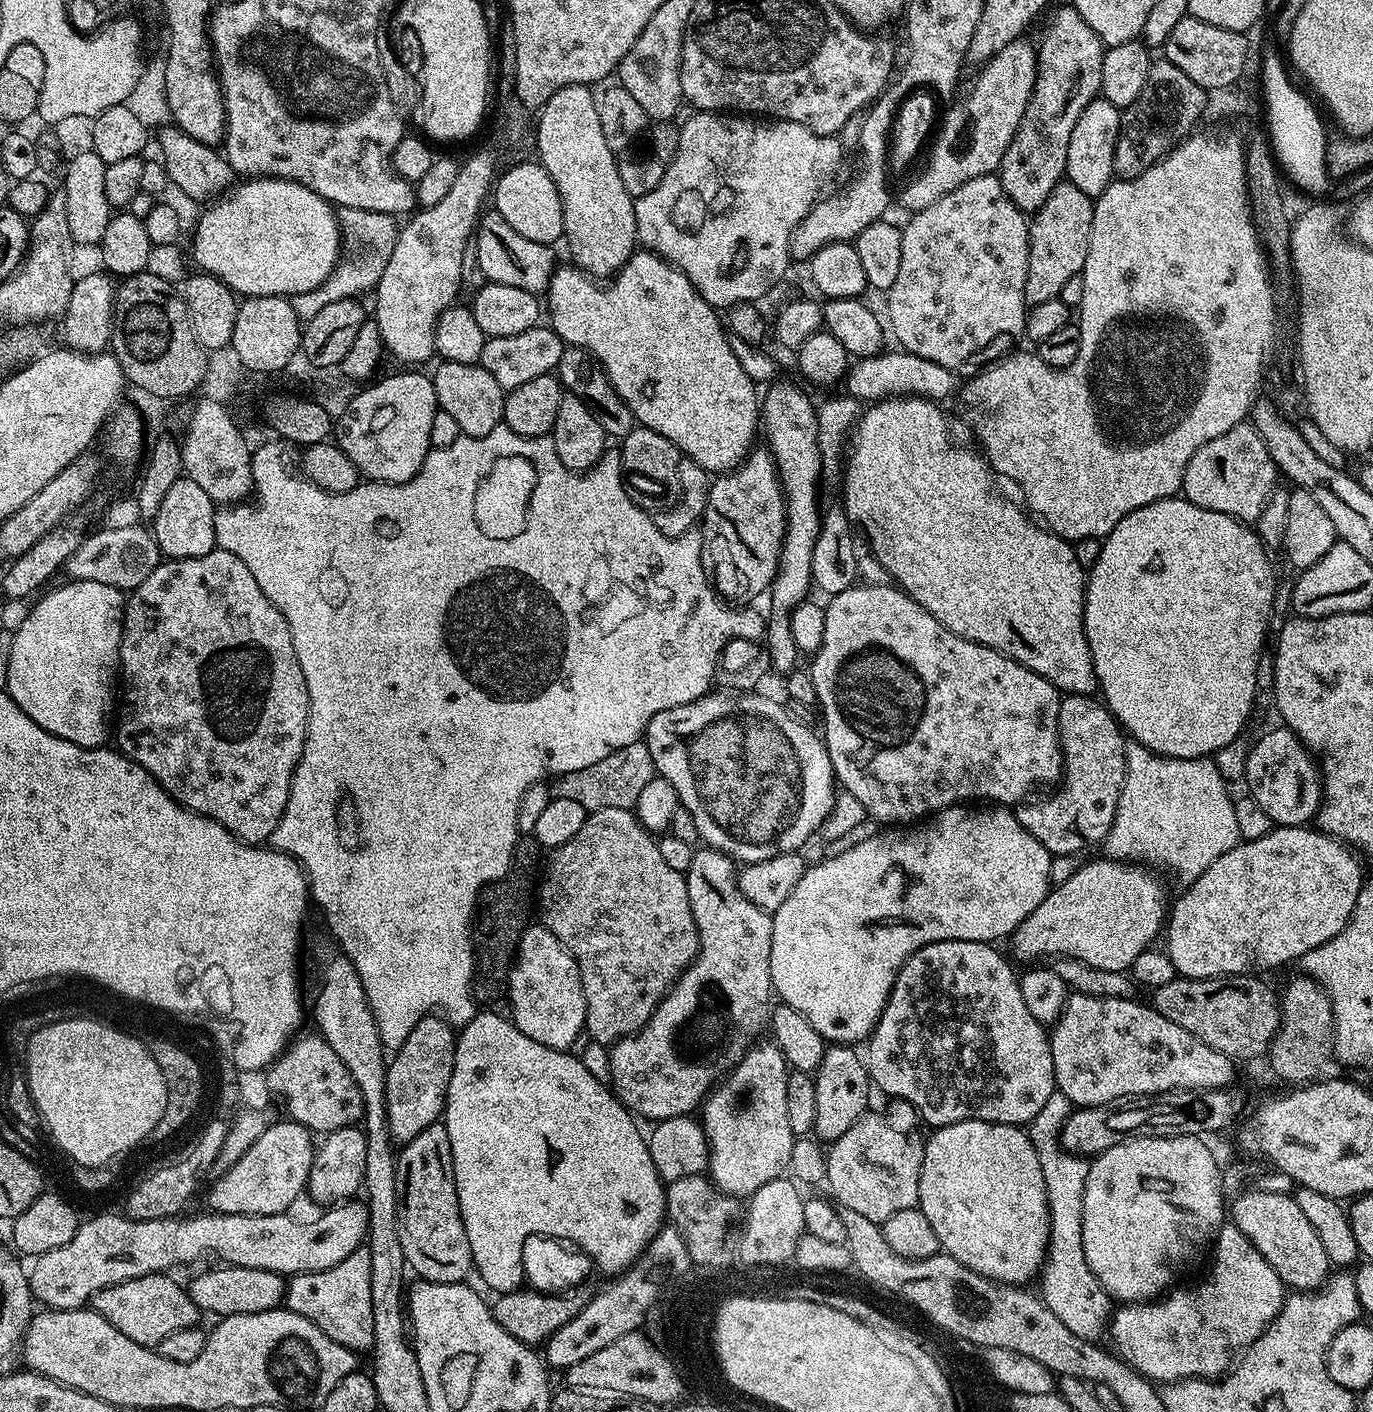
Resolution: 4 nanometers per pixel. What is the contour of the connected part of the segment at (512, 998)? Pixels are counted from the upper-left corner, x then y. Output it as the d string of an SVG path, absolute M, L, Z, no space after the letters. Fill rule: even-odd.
M539 922L533 924L533 928L525 927L521 931L506 973L508 1004L512 1007L510 1019L526 1038L534 1038L542 1046L568 1050L580 1032L582 1036L585 1031L584 1019L588 1013L578 966L548 928Z

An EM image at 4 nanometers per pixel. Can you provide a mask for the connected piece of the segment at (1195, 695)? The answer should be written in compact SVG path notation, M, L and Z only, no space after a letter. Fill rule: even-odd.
M1169 498L1159 500L1158 502L1150 502L1130 514L1126 514L1126 518L1122 518L1122 522L1118 522L1118 526L1114 526L1112 533L1109 536L1103 537L1100 553L1098 554L1098 562L1086 576L1086 587L1084 589L1084 629L1086 630L1086 642L1090 646L1090 654L1094 662L1099 695L1102 697L1104 703L1107 704L1113 716L1115 716L1116 721L1120 723L1121 729L1135 743L1141 744L1144 748L1149 748L1151 752L1156 752L1160 756L1182 758L1183 760L1202 760L1216 754L1212 752L1220 752L1223 748L1230 747L1239 738L1240 731L1243 730L1244 723L1247 722L1248 715L1252 712L1252 703L1256 700L1256 679L1260 676L1260 655L1264 652L1264 639L1268 636L1268 623L1272 620L1272 603L1276 600L1276 572L1272 569L1272 560L1268 555L1270 555L1269 549L1260 540L1260 535L1255 527L1249 526L1245 521L1230 518L1226 514L1218 514L1217 512L1206 510L1202 506L1194 506L1194 502L1183 498Z

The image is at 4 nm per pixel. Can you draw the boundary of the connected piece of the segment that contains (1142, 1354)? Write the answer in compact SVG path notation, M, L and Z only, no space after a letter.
M1228 1222L1221 1227L1211 1256L1208 1280L1197 1288L1176 1286L1151 1302L1124 1304L1113 1311L1110 1336L1112 1332L1115 1355L1147 1380L1175 1382L1223 1377L1233 1363L1232 1352L1247 1349L1280 1313L1286 1285L1236 1224Z

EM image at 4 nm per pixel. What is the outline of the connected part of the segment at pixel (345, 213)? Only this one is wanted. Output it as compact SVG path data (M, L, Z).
M342 208L339 209L338 219L343 235L348 236L352 240L361 240L364 243L364 248L368 252L360 252L353 260L347 260L347 258L339 261L338 267L335 272L329 276L328 280L323 284L321 288L315 288L309 292L303 292L301 296L291 297L292 305L296 307L296 315L301 318L311 317L312 313L317 308L323 306L323 304L329 304L335 300L343 300L351 297L353 294L360 294L356 292L364 292L367 290L375 289L377 282L380 280L380 268L377 265L372 265L372 256L380 256L379 258L387 258L390 253L394 250L394 242L396 241L396 234L398 231L398 220L395 216L387 216L385 212L371 212L370 210L360 210L358 208Z

